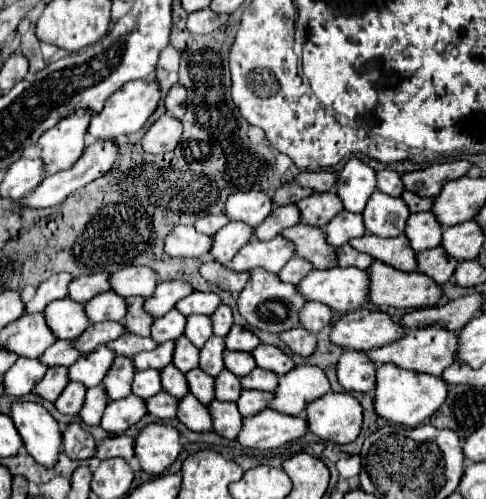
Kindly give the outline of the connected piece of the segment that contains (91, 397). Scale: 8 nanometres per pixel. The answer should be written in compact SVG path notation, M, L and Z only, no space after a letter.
M92 387L86 391L86 401L84 401L84 407L80 411L80 417L86 425L98 425L102 415L104 415L104 409L106 409L106 403L108 403L108 395L104 391L104 387Z

